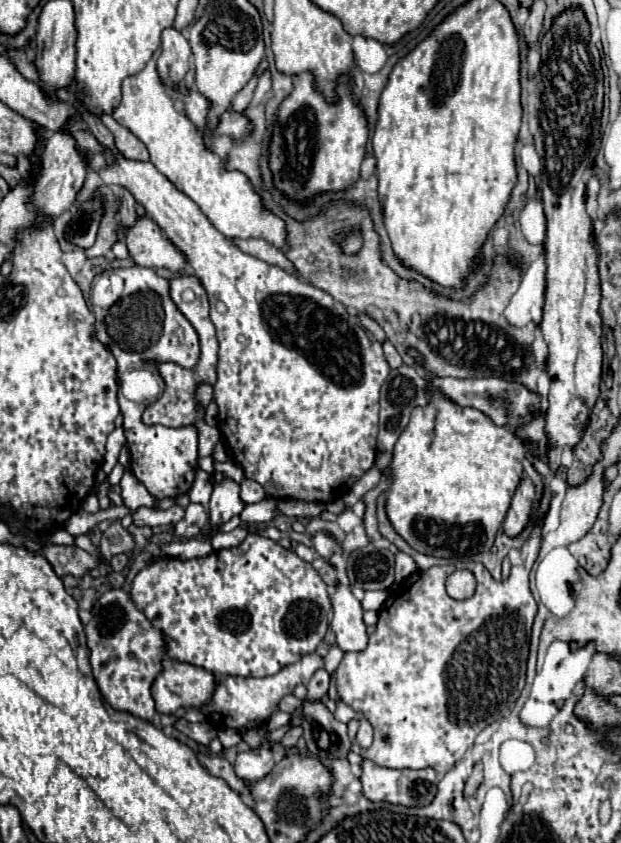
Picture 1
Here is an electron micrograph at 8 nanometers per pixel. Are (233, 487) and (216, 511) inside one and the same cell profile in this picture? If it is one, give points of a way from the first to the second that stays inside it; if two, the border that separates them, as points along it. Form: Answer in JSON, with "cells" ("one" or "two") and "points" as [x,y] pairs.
{"cells":"one","points":[[221,492],[213,501]]}

